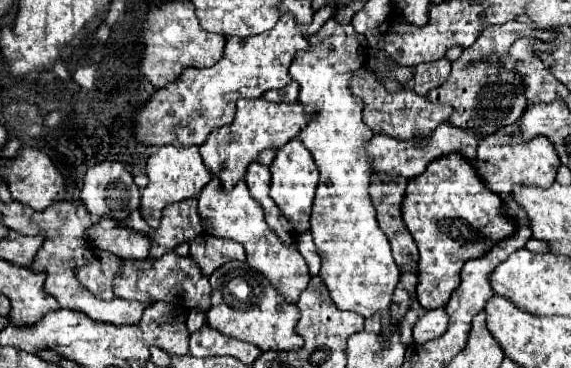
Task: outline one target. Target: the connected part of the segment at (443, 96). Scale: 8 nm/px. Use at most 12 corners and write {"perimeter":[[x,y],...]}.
{"perimeter":[[490,25],[452,63],[430,101],[450,125],[486,137],[522,117],[528,101],[506,55],[534,29]]}

